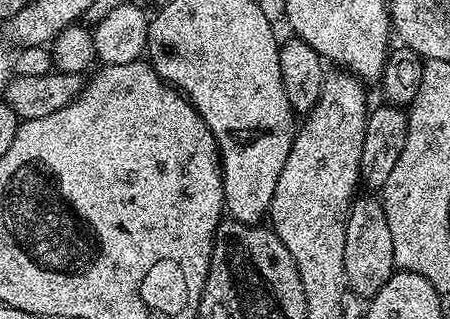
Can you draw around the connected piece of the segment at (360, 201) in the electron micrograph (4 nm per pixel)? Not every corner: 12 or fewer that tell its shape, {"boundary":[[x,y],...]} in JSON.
{"boundary":[[359,194],[344,233],[346,286],[372,297],[395,273],[381,198]]}

